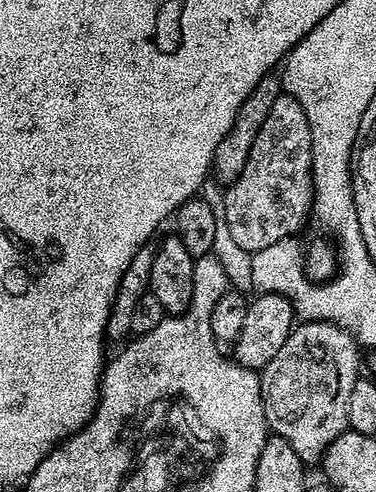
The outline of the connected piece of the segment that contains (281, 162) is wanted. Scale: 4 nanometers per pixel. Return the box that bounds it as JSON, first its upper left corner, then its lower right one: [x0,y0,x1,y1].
[224,92,314,252]

